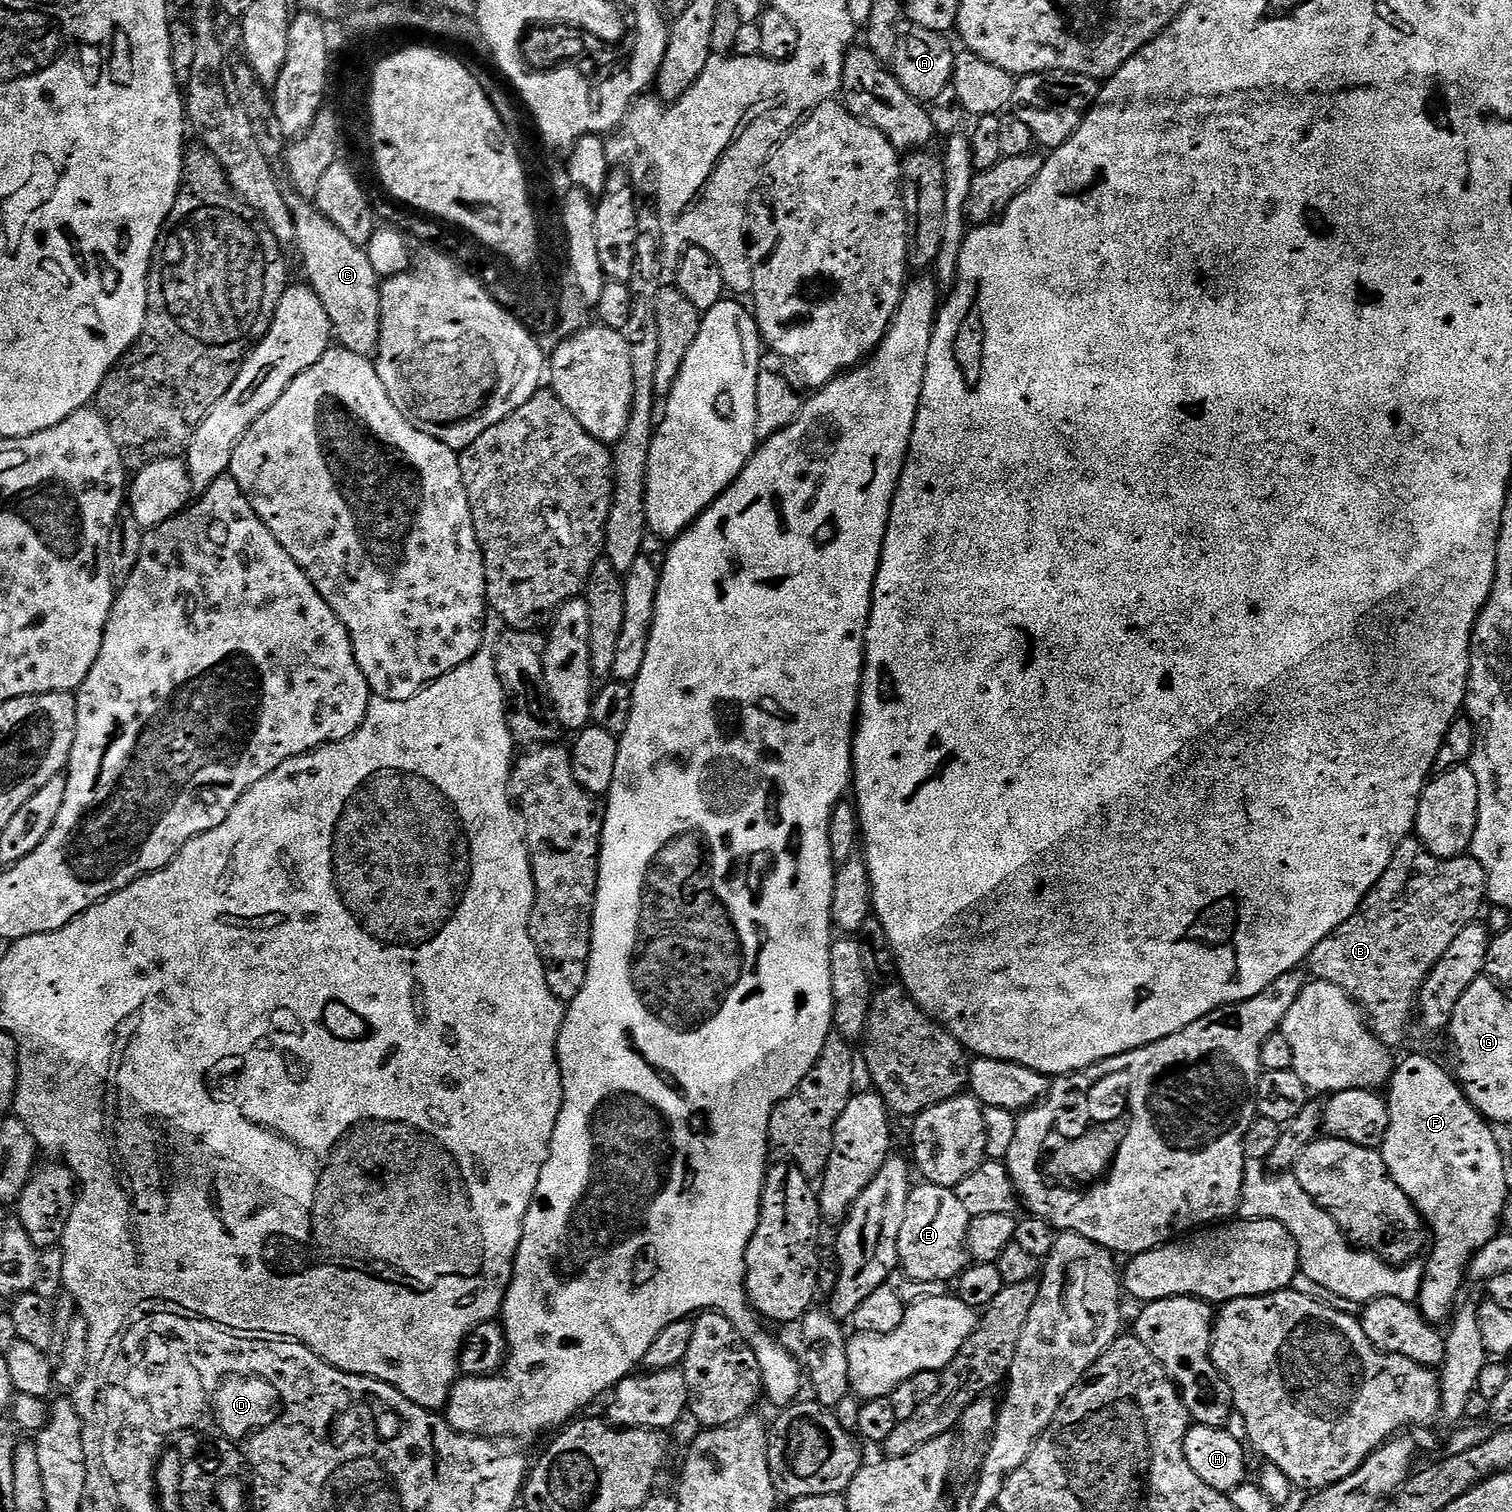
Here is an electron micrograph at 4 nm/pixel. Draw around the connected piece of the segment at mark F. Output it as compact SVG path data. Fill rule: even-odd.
M1408 1056L1401 1064L1399 1061L1393 1067L1392 1079L1386 1085L1386 1099L1390 1110L1390 1130L1386 1130L1386 1138L1382 1145L1384 1161L1394 1178L1394 1182L1398 1182L1398 1186L1402 1186L1402 1194L1406 1194L1406 1198L1410 1198L1412 1205L1420 1212L1425 1225L1430 1229L1431 1239L1432 1236L1436 1239L1433 1244L1432 1241L1430 1244L1432 1257L1426 1260L1424 1281L1422 1282L1422 1290L1418 1301L1418 1307L1424 1313L1424 1317L1433 1322L1441 1322L1440 1320L1444 1319L1444 1321L1447 1321L1453 1315L1454 1305L1457 1303L1456 1295L1459 1294L1460 1287L1464 1284L1464 1276L1466 1280L1466 1273L1469 1271L1472 1260L1501 1231L1504 1207L1510 1202L1510 1196L1508 1196L1508 1168L1504 1165L1504 1152L1500 1149L1495 1134L1492 1133L1494 1131L1493 1125L1485 1120L1484 1115L1469 1102L1468 1097L1464 1095L1464 1089L1458 1083L1457 1077L1449 1069L1448 1072L1438 1061L1431 1060L1428 1056Z

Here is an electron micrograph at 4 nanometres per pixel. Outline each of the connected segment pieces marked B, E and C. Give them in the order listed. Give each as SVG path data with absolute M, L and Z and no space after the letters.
M1415 838L1404 840L1398 846L1390 866L1378 878L1378 882L1368 892L1368 897L1360 904L1360 909L1338 930L1334 930L1310 953L1306 961L1312 967L1312 976L1338 986L1356 1001L1366 1013L1370 1027L1384 1044L1395 1046L1400 1035L1414 1020L1414 1009L1418 1004L1420 988L1426 982L1430 970L1450 950L1454 938L1466 930L1468 924L1477 919L1480 907L1486 904L1488 879L1486 870L1470 854L1455 856L1449 860L1427 851Z
M927 1182L921 1185L913 1187L907 1199L905 1221L902 1222L898 1242L901 1271L914 1281L955 1281L970 1264L968 1227L972 1217L966 1214L953 1189Z
M295 190L285 191L284 197L294 218L295 247L300 248L300 256L304 259L304 270L308 274L306 283L316 291L322 306L326 306L335 343L359 356L371 357L380 337L382 277L374 270L367 251L350 242L350 238L346 238L330 218L323 216L309 197L301 196Z

